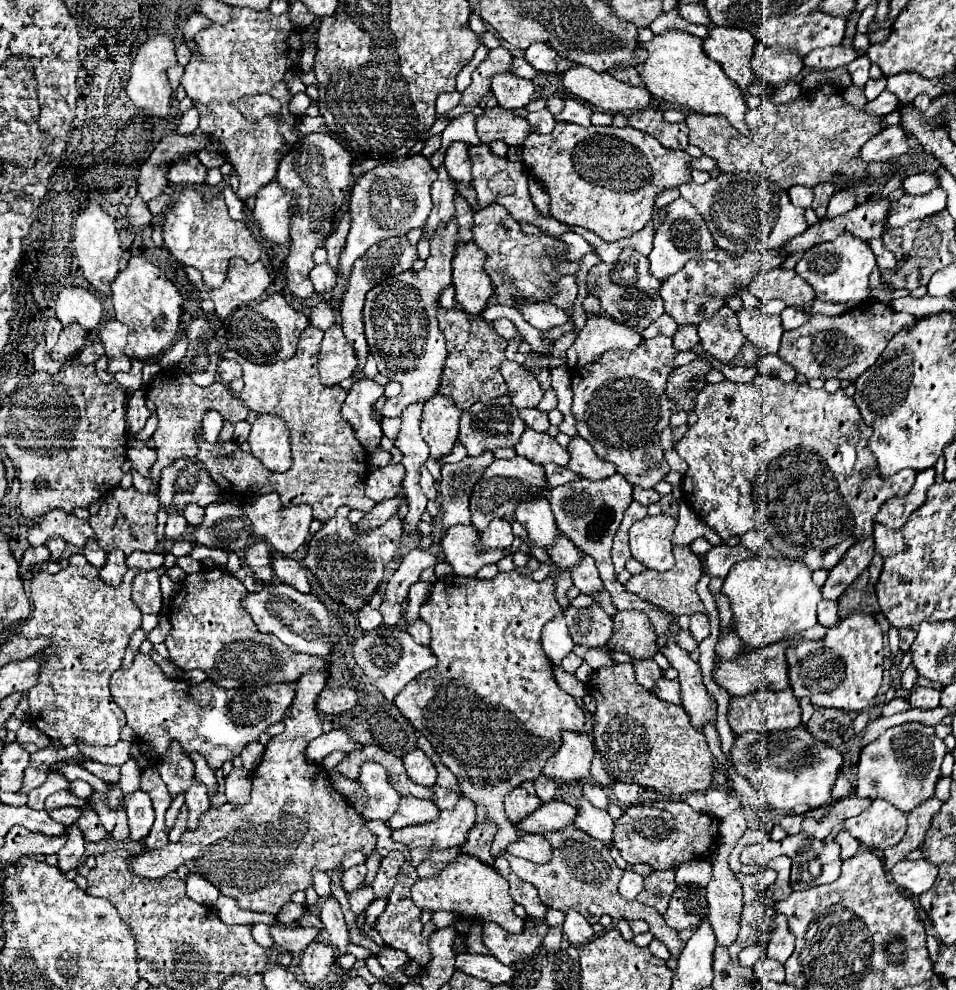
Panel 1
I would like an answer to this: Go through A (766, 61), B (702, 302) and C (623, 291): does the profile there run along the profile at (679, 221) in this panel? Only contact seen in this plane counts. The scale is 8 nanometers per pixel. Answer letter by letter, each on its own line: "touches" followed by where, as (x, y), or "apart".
A: apart
B: touches (688, 260)
C: touches (651, 271)

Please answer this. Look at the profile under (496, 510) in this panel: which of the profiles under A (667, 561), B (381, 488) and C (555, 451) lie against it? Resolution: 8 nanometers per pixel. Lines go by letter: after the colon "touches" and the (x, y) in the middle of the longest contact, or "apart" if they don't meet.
A: apart
B: apart
C: touches (529, 460)

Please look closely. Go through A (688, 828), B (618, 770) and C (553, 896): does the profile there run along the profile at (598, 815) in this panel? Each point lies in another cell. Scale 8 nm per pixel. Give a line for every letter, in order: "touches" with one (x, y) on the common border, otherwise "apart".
A: touches (612, 834)
B: apart
C: touches (591, 836)

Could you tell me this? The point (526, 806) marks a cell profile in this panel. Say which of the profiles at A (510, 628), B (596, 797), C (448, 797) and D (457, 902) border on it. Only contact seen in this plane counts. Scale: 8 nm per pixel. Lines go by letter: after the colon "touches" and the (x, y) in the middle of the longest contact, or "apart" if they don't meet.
A: touches (504, 806)
B: apart
C: apart
D: apart

